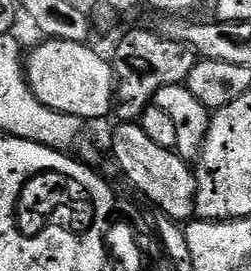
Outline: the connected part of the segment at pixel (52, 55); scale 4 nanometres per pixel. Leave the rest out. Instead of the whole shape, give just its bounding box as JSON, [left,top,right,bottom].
[27,38,115,121]

